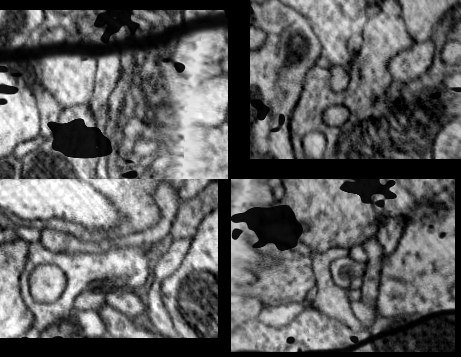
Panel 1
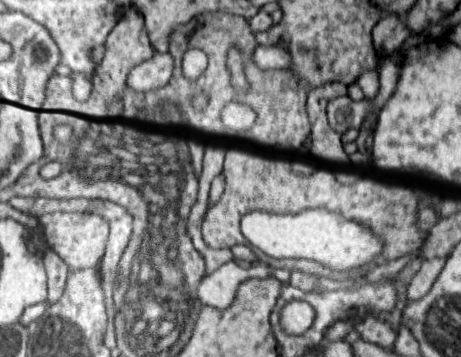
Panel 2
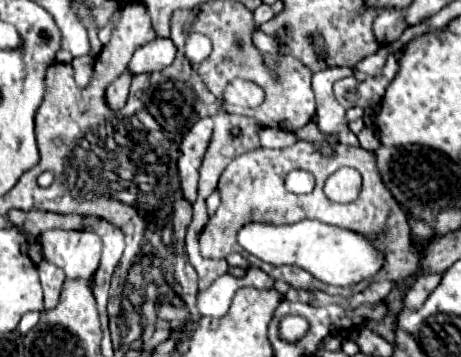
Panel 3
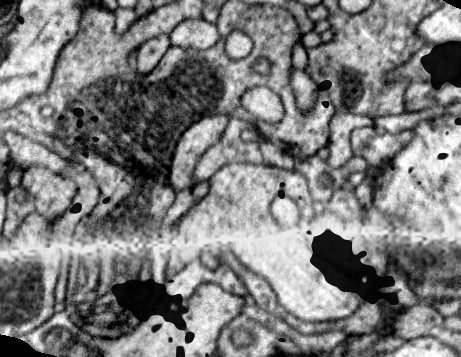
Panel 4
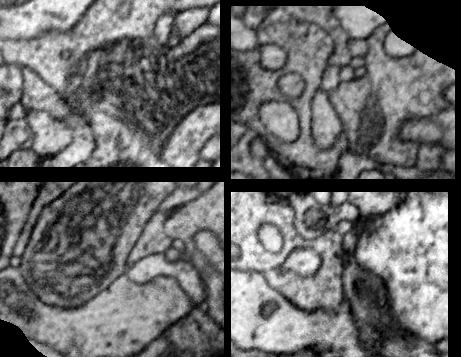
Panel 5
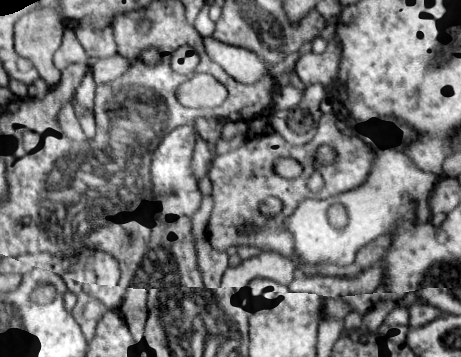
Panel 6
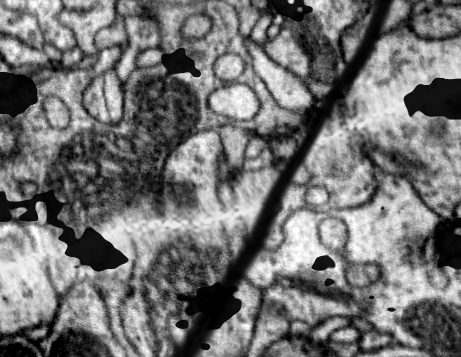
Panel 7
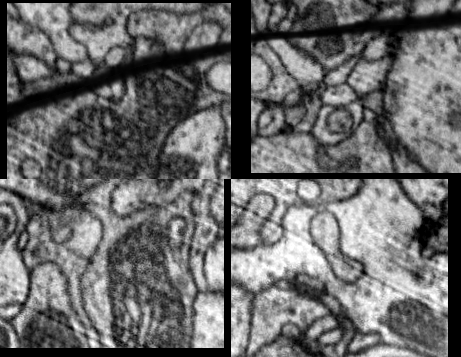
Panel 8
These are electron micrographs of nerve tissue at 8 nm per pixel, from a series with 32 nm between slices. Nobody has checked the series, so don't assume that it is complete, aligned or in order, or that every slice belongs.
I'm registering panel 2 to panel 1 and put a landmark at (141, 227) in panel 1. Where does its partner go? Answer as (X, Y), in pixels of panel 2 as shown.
(392, 252)

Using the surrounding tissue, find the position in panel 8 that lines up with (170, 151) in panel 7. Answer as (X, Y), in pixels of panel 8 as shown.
(174, 130)

